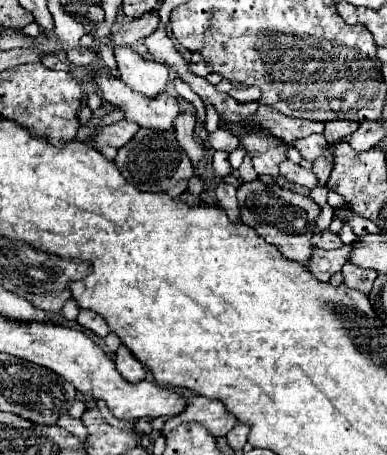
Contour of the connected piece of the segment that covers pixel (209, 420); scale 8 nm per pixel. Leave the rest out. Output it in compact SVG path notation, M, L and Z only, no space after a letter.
M189 396L187 398L187 408L179 416L170 418L162 429L163 436L166 436L173 427L179 426L181 422L198 422L203 425L215 438L225 436L235 424L235 416L225 412L225 406L221 402L213 402L205 396Z

